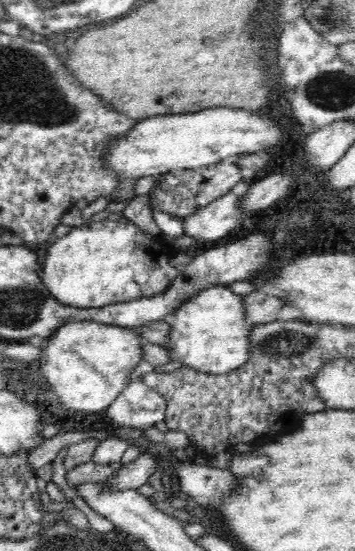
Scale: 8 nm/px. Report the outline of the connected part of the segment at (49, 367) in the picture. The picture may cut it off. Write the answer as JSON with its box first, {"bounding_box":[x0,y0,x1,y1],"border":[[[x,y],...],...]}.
{"bounding_box":[38,321,144,413],"border":[[[93,321],[67,322],[41,345],[38,383],[53,392],[65,409],[91,413],[101,411],[109,407],[123,389],[127,389],[127,377],[144,359],[141,342],[141,334],[131,332],[131,329]]]}

